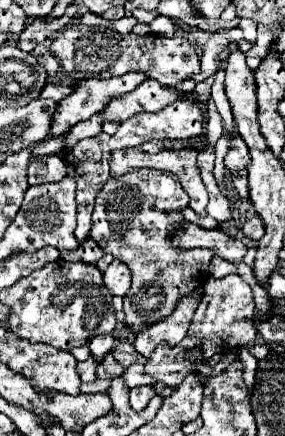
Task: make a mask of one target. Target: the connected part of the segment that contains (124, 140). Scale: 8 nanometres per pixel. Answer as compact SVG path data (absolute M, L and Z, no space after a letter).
M179 100L155 114L149 114L149 112L143 112L143 114L137 114L125 122L119 124L117 132L111 136L109 140L109 148L111 150L119 150L119 148L129 148L129 146L139 146L147 140L153 140L153 138L191 138L191 136L201 136L203 134L203 112L201 108L191 102L191 100Z

